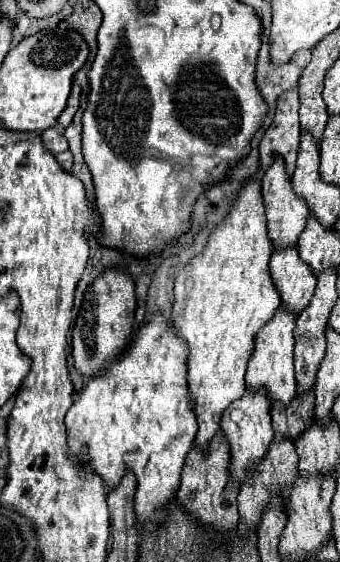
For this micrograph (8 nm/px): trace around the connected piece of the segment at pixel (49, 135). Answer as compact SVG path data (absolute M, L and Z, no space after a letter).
M55 128L45 130L45 132L41 134L41 138L43 138L45 148L47 148L51 154L59 154L59 152L69 150L69 142L67 142L67 140L65 140L65 136L63 136L63 134L59 134Z

